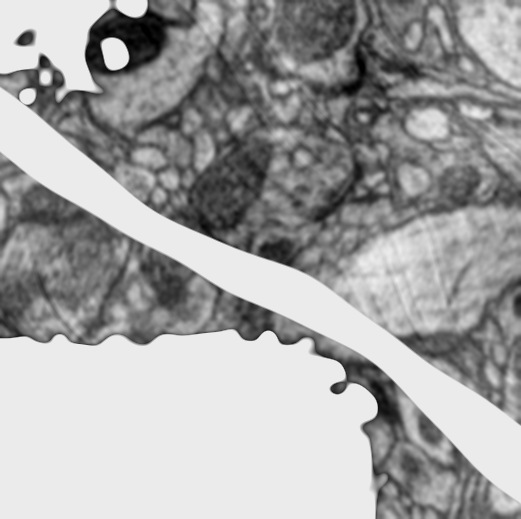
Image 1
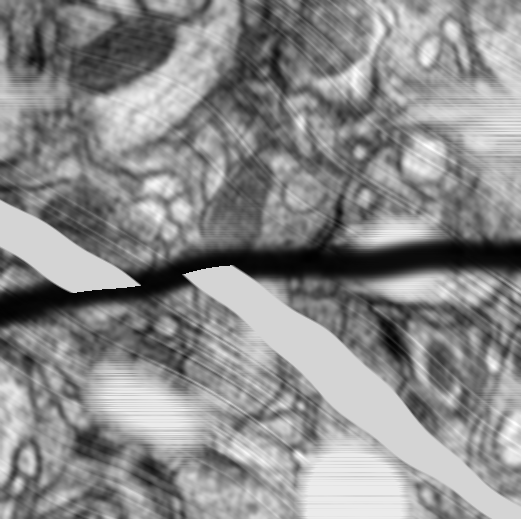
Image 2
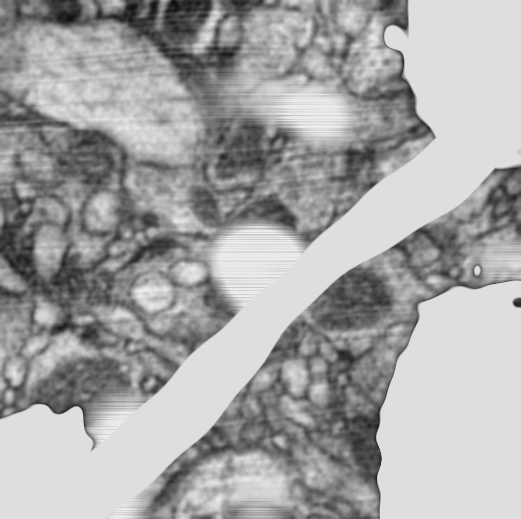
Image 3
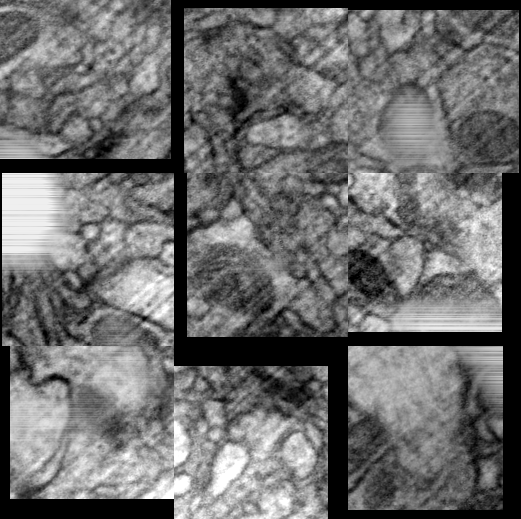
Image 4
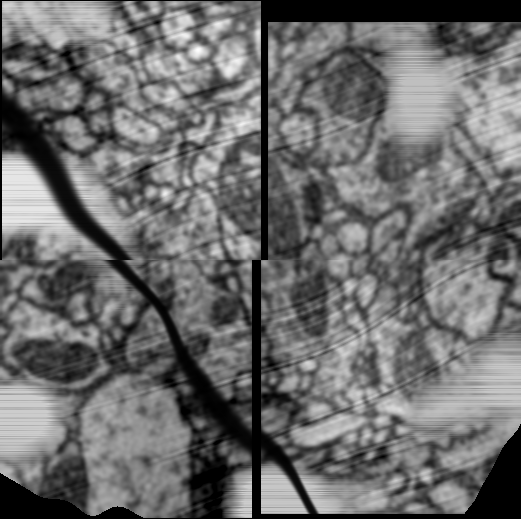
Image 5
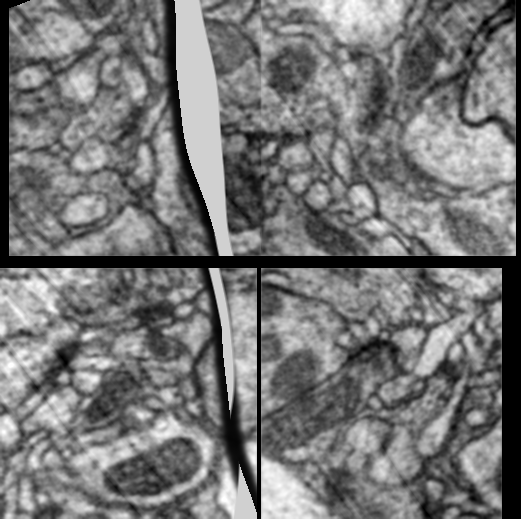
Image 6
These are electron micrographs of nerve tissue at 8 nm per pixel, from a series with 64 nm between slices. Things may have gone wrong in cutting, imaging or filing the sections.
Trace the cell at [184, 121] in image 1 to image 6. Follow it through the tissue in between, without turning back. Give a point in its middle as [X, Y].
[361, 198]

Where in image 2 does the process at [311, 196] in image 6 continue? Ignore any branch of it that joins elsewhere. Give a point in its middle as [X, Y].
[217, 172]

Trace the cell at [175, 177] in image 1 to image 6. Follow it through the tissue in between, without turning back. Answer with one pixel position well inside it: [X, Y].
[296, 183]

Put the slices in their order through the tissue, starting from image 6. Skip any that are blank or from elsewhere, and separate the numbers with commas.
6, 5, 4, 3, 2, 1

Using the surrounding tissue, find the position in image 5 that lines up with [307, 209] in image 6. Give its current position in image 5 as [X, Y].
[316, 270]

